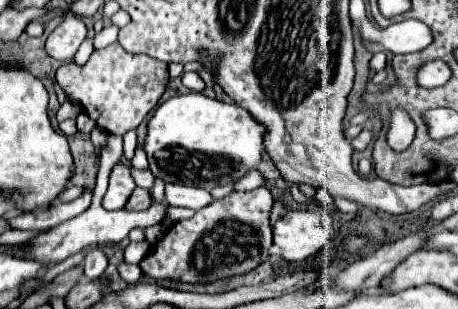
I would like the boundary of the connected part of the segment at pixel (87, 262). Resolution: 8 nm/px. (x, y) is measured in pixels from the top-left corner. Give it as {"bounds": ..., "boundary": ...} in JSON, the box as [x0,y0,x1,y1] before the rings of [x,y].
{"bounds":[84,249,108,279],"boundary":[[[90,249],[84,257],[84,277],[86,279],[98,279],[104,275],[108,267],[108,257],[100,249]]]}

